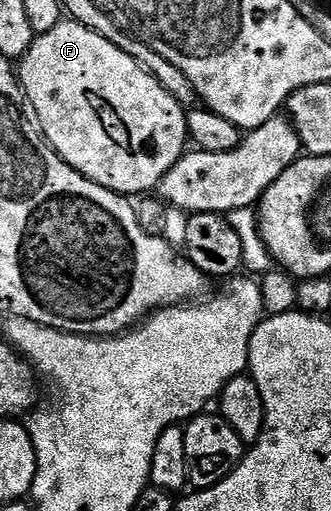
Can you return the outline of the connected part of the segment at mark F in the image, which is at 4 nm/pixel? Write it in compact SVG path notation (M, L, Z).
M63 21L59 25L55 25L55 29L51 29L51 33L36 36L29 52L19 60L19 82L21 90L25 93L28 106L33 106L32 114L35 116L36 126L45 142L67 165L71 165L78 173L85 175L91 181L103 185L108 191L115 191L118 195L126 197L134 197L133 195L141 195L144 191L151 190L152 187L153 190L160 188L161 178L181 160L182 155L186 154L185 143L187 144L189 139L189 120L186 108L177 103L175 97L171 97L171 93L167 93L167 89L163 89L163 85L159 85L159 81L155 81L155 77L151 77L151 73L147 73L130 55L123 53L123 49L119 49L111 41L107 41L107 37L87 29L81 23Z

